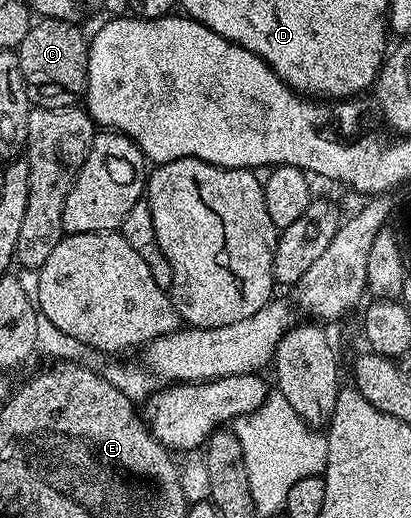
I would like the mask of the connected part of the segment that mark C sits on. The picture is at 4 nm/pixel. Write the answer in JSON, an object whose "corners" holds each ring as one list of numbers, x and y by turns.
{"corners":[[39,18,16,48,26,92,34,107,73,107,85,96,90,45,80,28,64,21]]}

